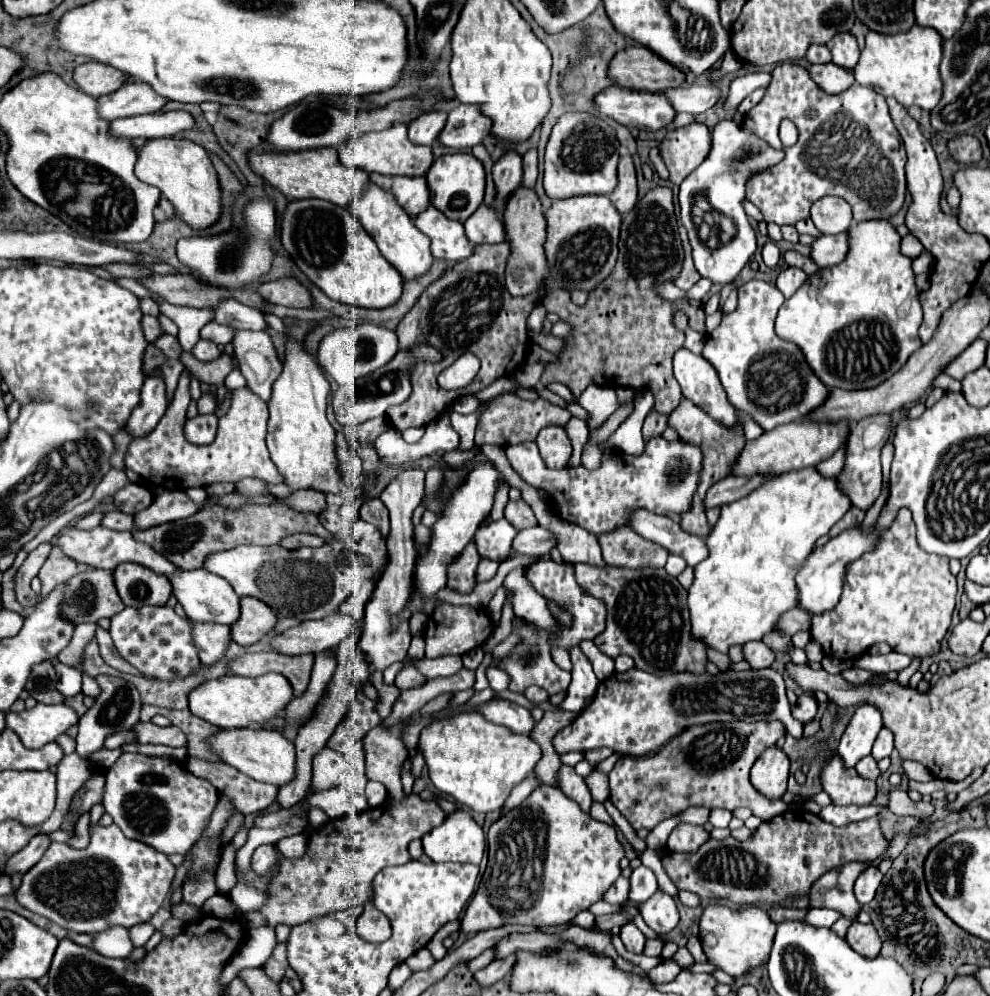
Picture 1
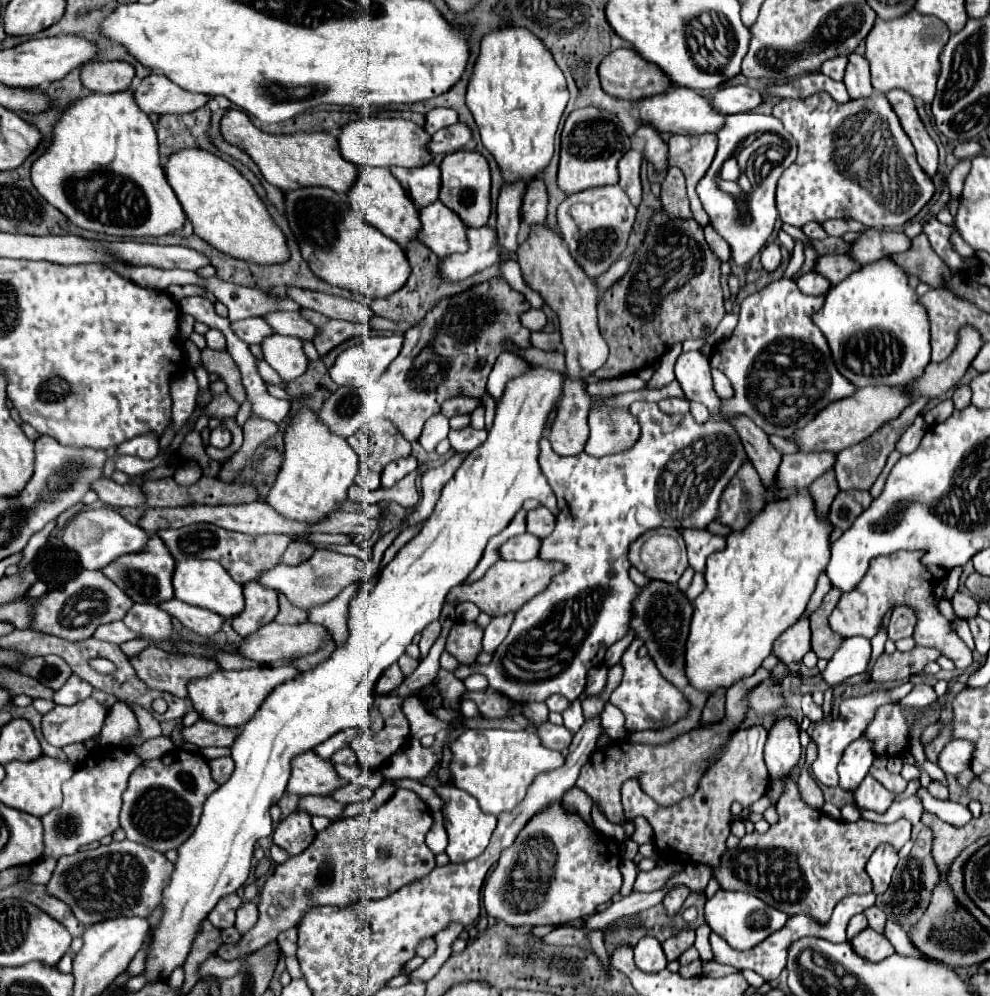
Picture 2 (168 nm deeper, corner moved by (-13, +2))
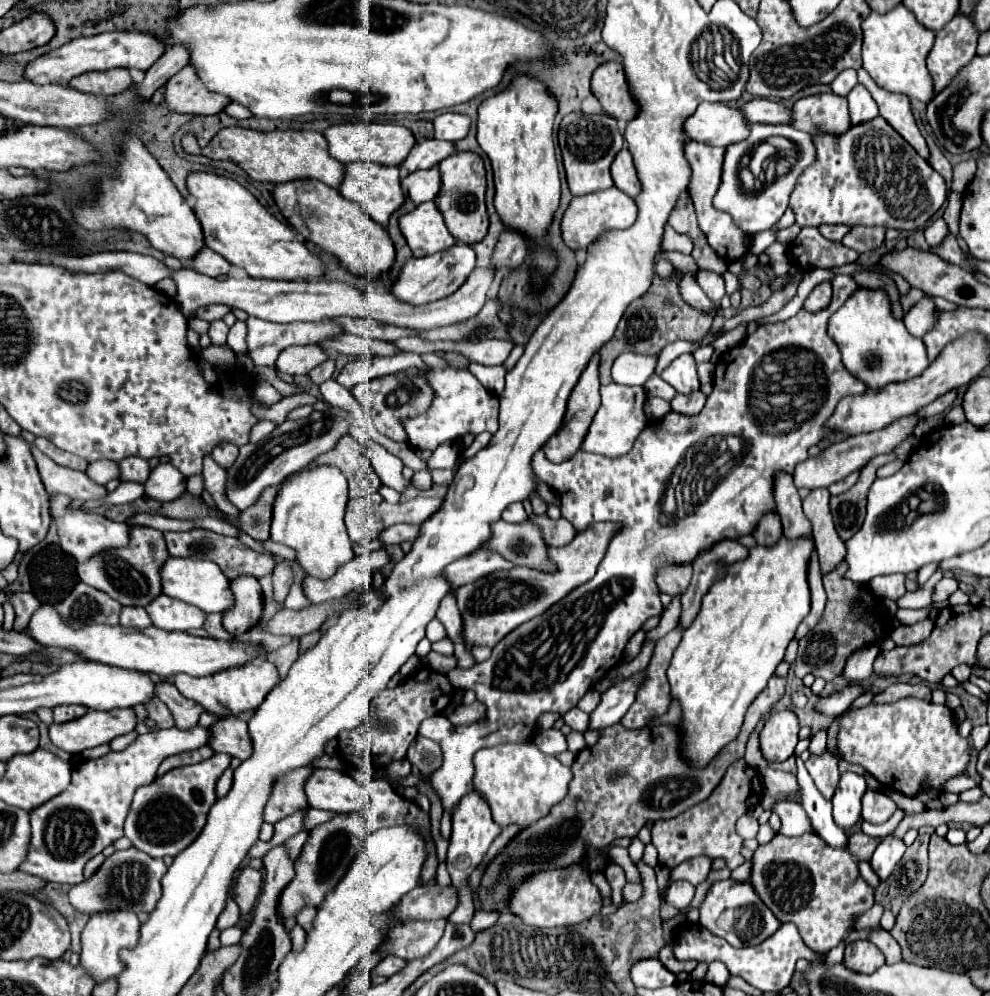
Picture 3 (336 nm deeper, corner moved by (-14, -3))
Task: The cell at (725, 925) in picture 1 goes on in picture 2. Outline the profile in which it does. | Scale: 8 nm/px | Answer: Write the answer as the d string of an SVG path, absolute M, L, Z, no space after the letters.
M719 889L711 899L705 903L705 921L711 925L711 929L723 937L731 947L735 949L751 949L759 945L763 939L767 939L771 933L781 929L787 923L787 915L781 911L769 907L759 897L741 893L741 891L723 891Z

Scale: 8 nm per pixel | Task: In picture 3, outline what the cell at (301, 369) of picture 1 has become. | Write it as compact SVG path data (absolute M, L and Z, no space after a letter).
M314 466L290 474L278 486L272 504L270 538L296 550L296 560L308 576L328 578L336 568L354 558L352 542L344 526L348 482L338 466Z

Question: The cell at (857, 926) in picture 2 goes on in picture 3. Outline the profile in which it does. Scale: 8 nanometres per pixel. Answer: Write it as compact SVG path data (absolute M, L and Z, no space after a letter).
M874 904L868 912L864 912L858 920L856 920L856 924L854 924L854 930L870 930L870 928L876 928L876 926L880 926L880 918L882 918L882 906L878 906L878 904Z

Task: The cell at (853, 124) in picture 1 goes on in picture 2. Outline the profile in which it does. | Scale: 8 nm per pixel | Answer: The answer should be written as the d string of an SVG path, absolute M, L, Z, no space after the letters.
M825 93L811 95L809 99L783 99L773 107L773 115L783 121L785 129L799 145L799 155L793 167L781 175L777 185L777 211L783 223L803 227L809 221L855 219L867 227L889 229L905 225L931 201L935 185L931 177L921 171L915 159L915 149L883 93L843 105L835 103Z

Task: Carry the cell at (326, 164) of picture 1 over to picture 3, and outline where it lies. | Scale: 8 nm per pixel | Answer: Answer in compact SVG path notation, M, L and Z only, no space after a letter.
M238 126L222 128L202 154L212 160L230 160L248 172L252 180L284 184L292 180L314 178L332 188L340 188L344 178L344 164L328 154L328 142L320 132L314 130L274 130L274 132L256 132Z

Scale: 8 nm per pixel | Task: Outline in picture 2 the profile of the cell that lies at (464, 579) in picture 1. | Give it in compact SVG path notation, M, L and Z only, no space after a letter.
M539 555L531 561L525 563L513 563L513 561L497 561L495 565L489 567L489 571L485 573L483 579L479 579L473 585L465 585L465 587L455 587L449 593L451 601L463 603L463 601L471 601L475 603L483 613L497 617L497 615L507 615L507 613L515 613L519 611L519 607L523 607L523 603L531 601L535 595L543 593L551 579L559 573L565 571L565 565L559 561L545 561Z

